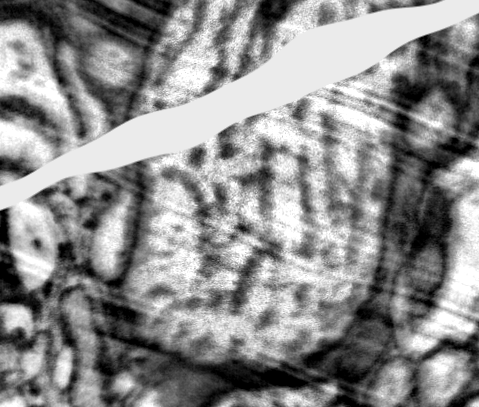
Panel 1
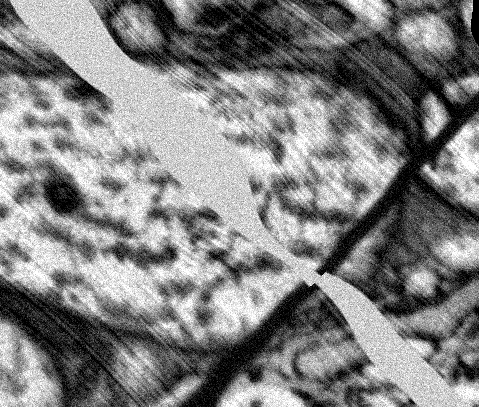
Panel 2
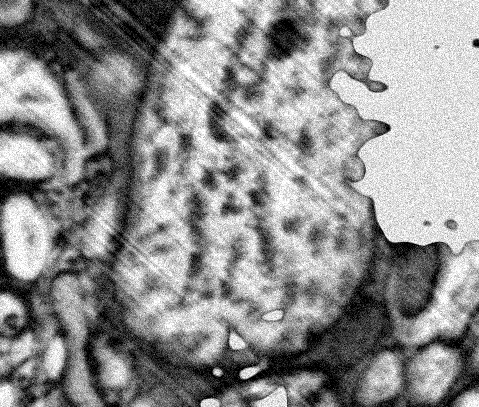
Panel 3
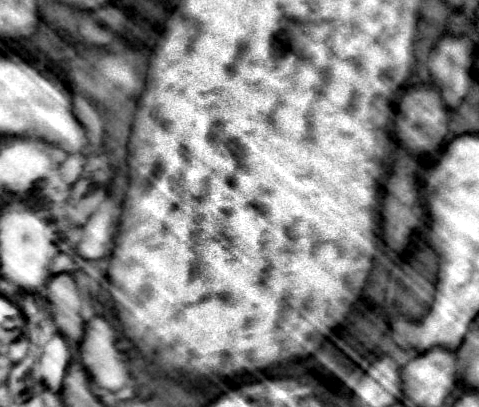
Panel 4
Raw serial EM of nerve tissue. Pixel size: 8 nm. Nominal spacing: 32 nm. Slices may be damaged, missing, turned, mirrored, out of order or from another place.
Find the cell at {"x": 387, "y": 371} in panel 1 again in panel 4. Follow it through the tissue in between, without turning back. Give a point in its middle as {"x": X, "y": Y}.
{"x": 380, "y": 390}

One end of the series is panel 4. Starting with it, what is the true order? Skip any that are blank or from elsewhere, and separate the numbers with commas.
4, 3, 2, 1

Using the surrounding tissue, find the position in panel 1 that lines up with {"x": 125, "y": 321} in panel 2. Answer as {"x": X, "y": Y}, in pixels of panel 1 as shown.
{"x": 155, "y": 65}

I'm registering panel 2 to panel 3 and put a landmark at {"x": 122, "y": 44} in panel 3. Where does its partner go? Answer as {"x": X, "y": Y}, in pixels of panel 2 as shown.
{"x": 101, "y": 360}

